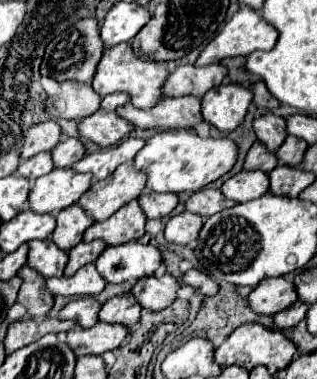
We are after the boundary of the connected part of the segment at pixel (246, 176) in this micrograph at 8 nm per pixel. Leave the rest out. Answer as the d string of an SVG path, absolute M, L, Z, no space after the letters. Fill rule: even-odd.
M242 170L222 184L222 194L234 202L248 202L258 196L264 196L268 192L268 186L268 174L264 174L262 170Z

